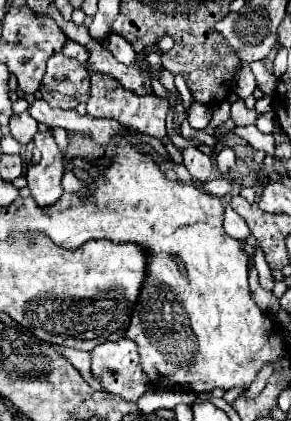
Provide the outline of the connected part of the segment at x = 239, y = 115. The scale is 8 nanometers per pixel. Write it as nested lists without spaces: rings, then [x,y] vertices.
[[[240,98],[240,100],[236,100],[236,102],[232,104],[232,108],[230,108],[230,118],[234,120],[236,126],[248,126],[248,124],[254,124],[254,122],[256,122],[258,114],[252,112],[252,110],[248,110],[248,108],[244,106],[244,100]]]

